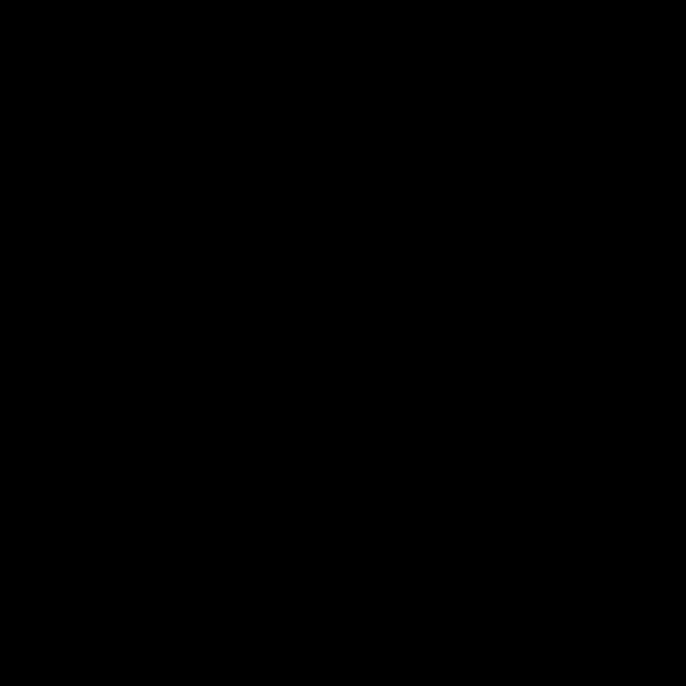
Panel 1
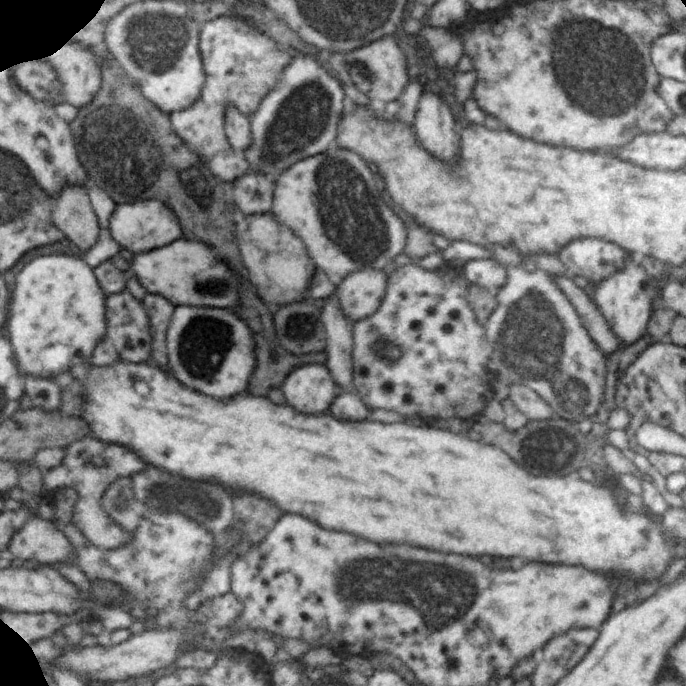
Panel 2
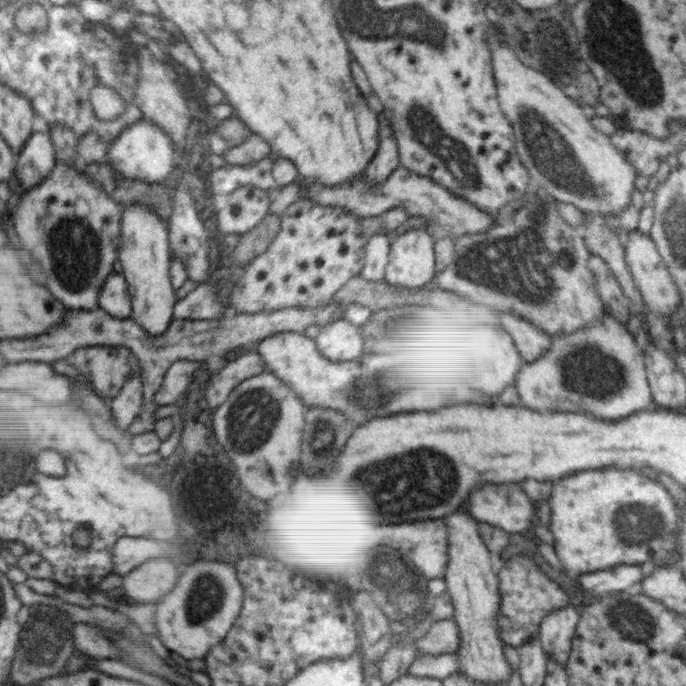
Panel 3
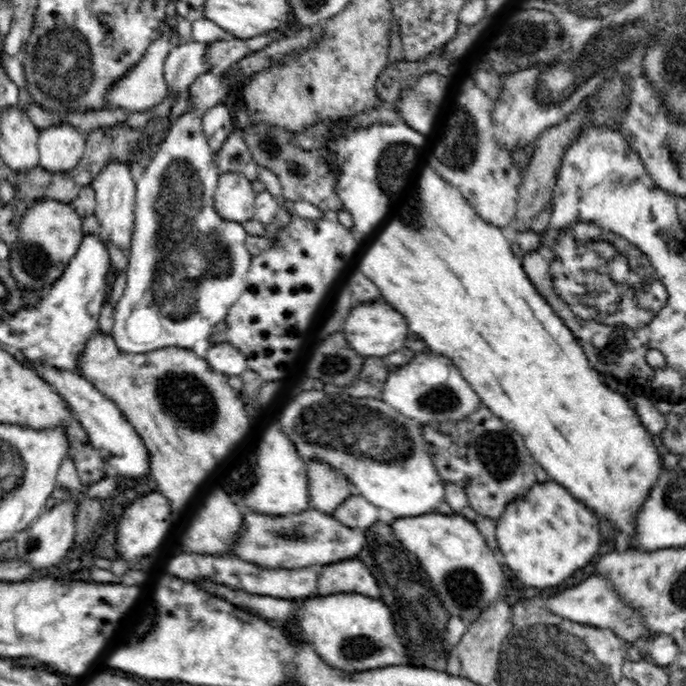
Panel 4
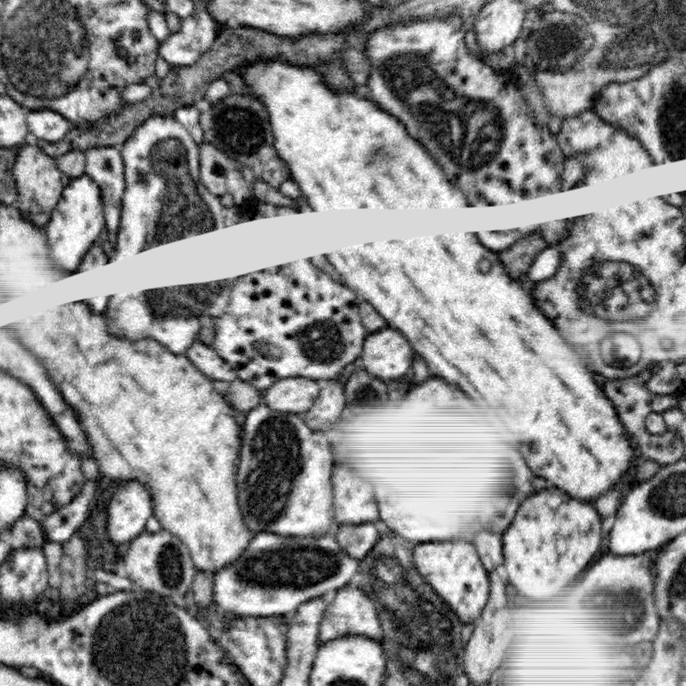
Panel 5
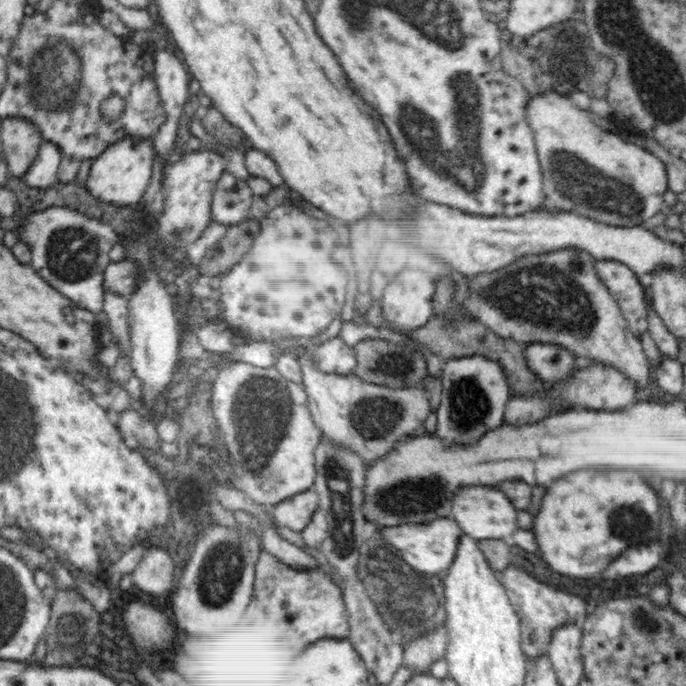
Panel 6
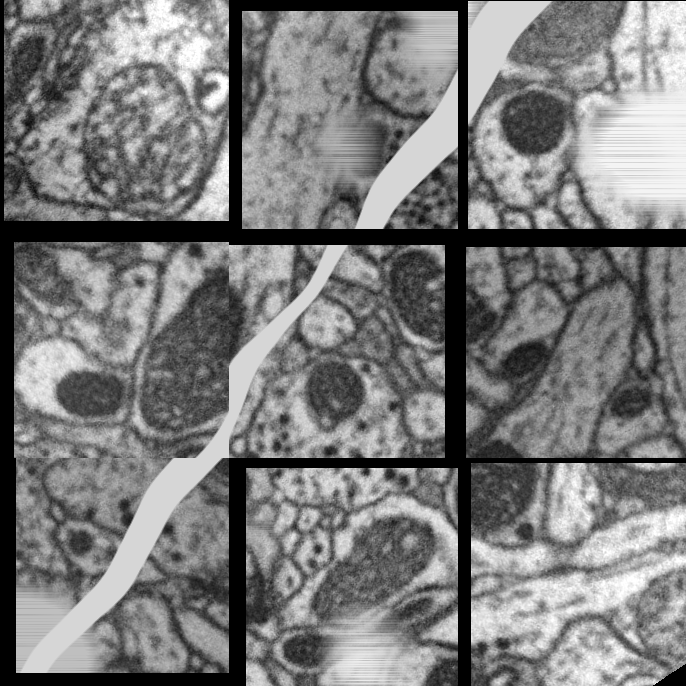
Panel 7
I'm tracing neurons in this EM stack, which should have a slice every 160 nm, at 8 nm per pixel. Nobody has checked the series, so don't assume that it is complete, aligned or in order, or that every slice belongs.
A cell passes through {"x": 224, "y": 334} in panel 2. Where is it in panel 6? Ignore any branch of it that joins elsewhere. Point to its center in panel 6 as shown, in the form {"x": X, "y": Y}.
{"x": 475, "y": 394}

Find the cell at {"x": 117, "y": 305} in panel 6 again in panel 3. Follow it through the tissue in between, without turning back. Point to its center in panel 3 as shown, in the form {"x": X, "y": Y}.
{"x": 125, "y": 410}

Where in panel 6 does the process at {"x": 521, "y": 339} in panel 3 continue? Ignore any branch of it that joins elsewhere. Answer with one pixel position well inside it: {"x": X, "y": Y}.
{"x": 554, "y": 364}

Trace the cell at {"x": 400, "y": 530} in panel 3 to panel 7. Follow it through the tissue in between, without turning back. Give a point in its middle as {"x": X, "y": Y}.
{"x": 524, "y": 139}

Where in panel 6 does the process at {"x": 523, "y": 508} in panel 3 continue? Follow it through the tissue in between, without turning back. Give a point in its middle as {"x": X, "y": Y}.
{"x": 485, "y": 513}

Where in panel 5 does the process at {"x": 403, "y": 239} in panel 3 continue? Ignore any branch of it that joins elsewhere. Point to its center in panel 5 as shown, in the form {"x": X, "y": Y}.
{"x": 387, "y": 354}

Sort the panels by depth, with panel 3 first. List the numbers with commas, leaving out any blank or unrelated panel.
3, 6, 2, 5, 4, 7

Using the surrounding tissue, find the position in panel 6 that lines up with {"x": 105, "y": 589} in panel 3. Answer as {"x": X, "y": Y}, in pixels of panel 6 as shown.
{"x": 119, "y": 591}

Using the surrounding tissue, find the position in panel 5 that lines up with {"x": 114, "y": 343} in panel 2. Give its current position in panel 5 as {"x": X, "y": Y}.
{"x": 530, "y": 478}

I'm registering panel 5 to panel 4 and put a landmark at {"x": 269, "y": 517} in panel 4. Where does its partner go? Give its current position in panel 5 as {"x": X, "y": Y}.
{"x": 290, "y": 553}

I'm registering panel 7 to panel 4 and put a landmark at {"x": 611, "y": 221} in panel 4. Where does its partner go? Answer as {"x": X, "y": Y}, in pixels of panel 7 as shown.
{"x": 81, "y": 155}

